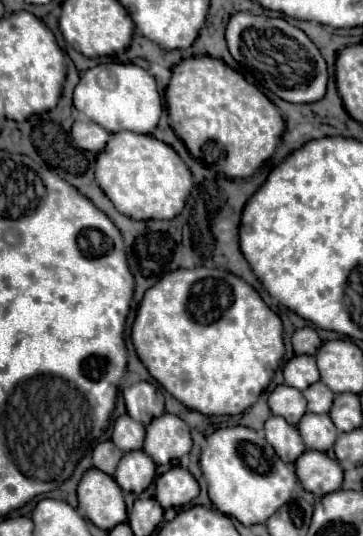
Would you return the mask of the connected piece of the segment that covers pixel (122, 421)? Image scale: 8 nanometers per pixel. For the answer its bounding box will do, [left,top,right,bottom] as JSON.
[112,415,144,453]

